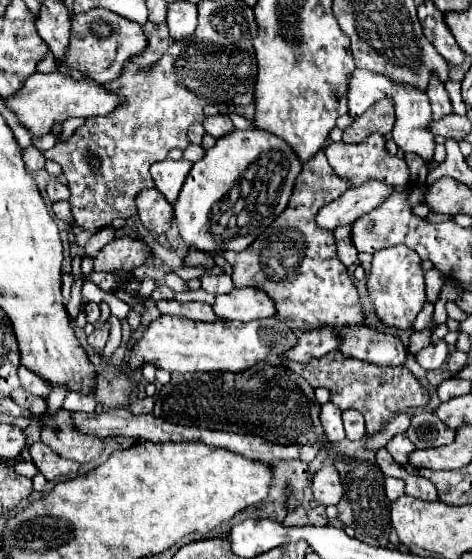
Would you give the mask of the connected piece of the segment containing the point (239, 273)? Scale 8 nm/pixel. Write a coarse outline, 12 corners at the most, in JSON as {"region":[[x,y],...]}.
{"region":[[323,150],[247,250],[219,254],[305,332],[365,320],[317,212],[347,182]]}

